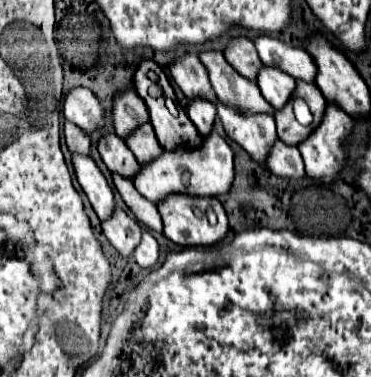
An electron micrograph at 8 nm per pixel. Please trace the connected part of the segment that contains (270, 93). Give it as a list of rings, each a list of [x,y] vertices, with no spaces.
[[[266,66],[266,70],[260,70],[258,86],[260,86],[260,92],[264,94],[264,98],[274,106],[274,110],[280,110],[294,96],[296,80],[288,78],[288,74],[284,74],[280,70],[270,70]]]

